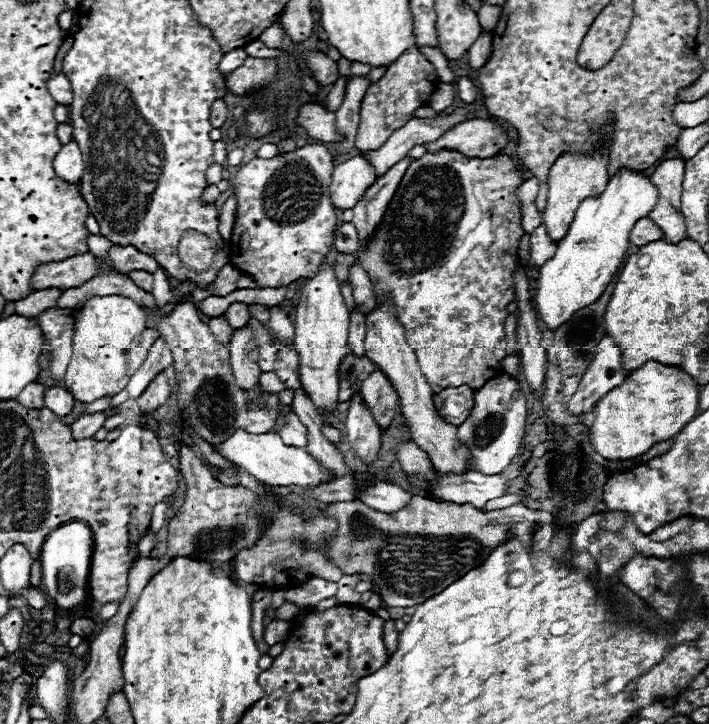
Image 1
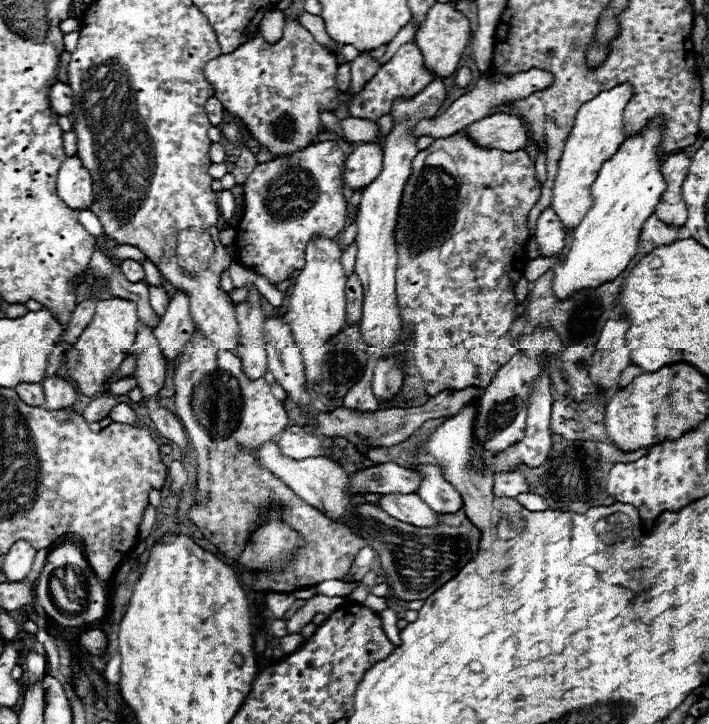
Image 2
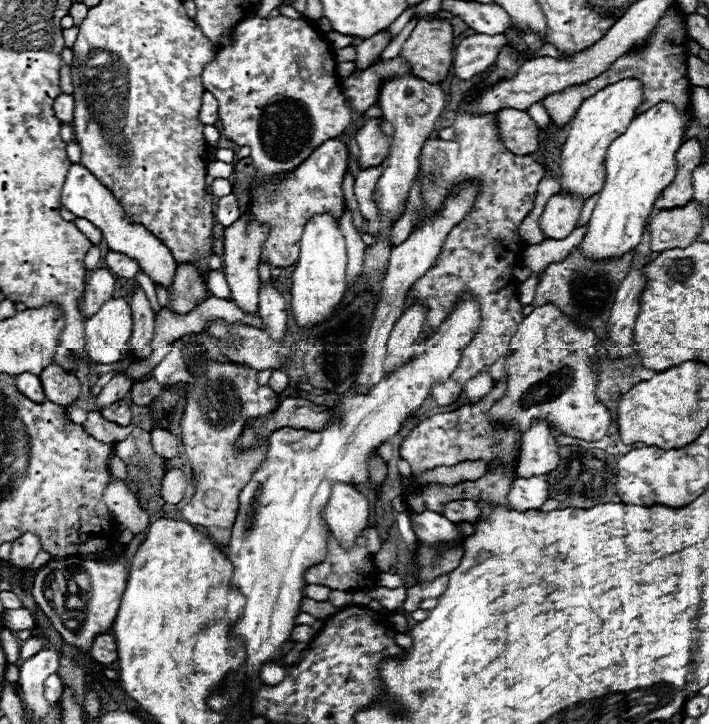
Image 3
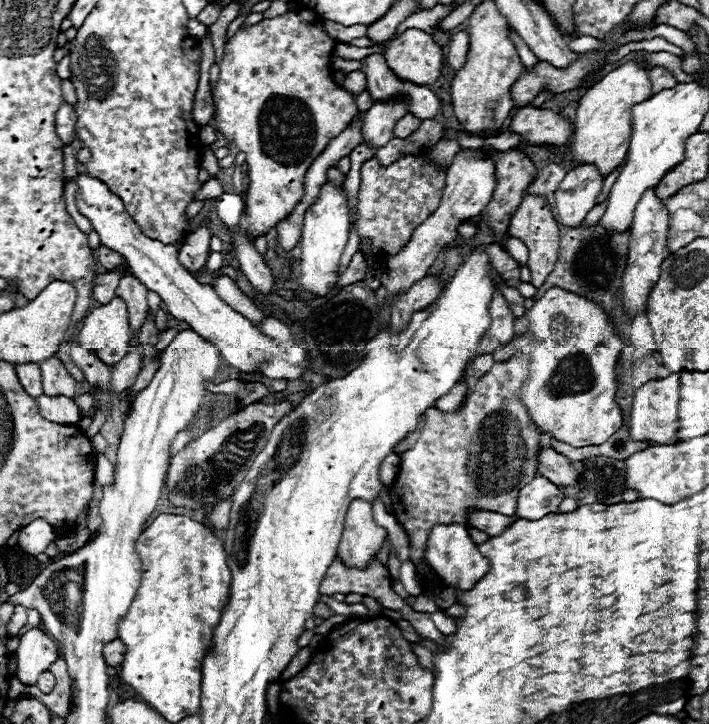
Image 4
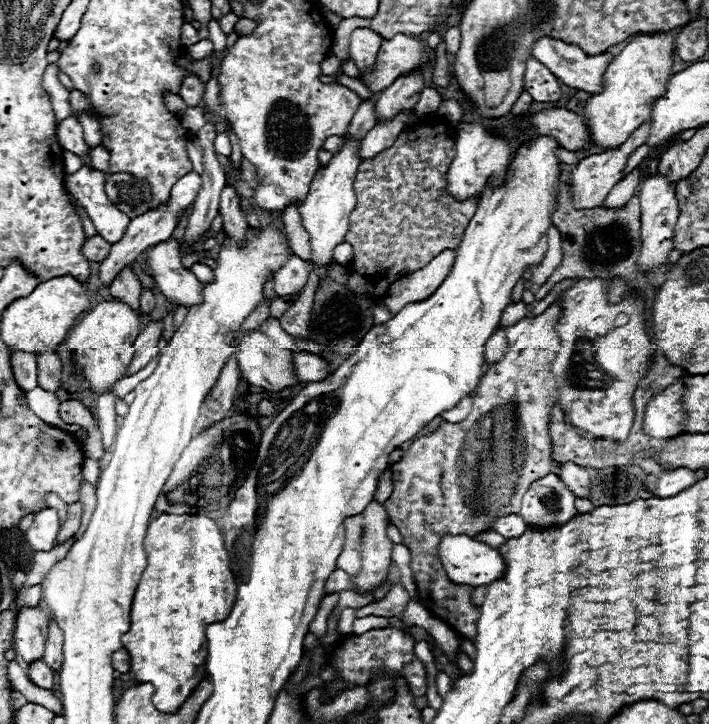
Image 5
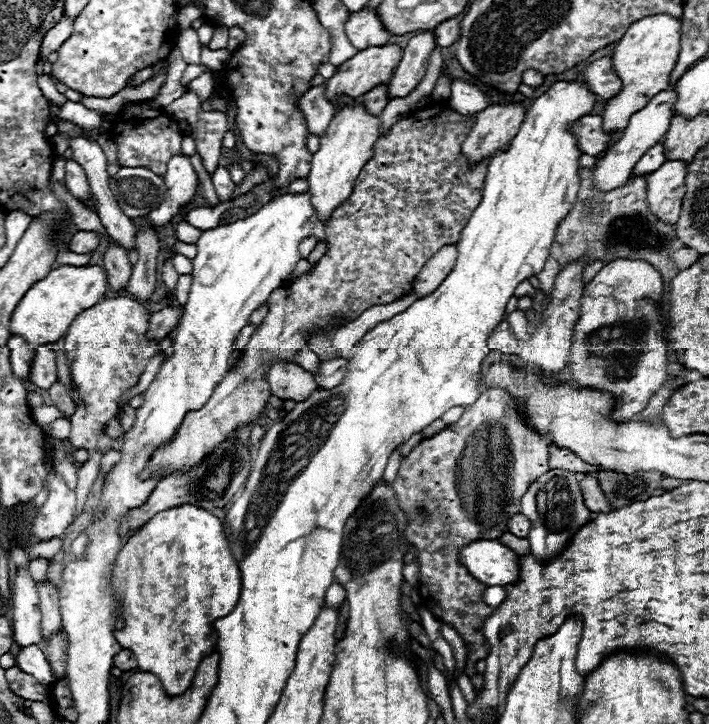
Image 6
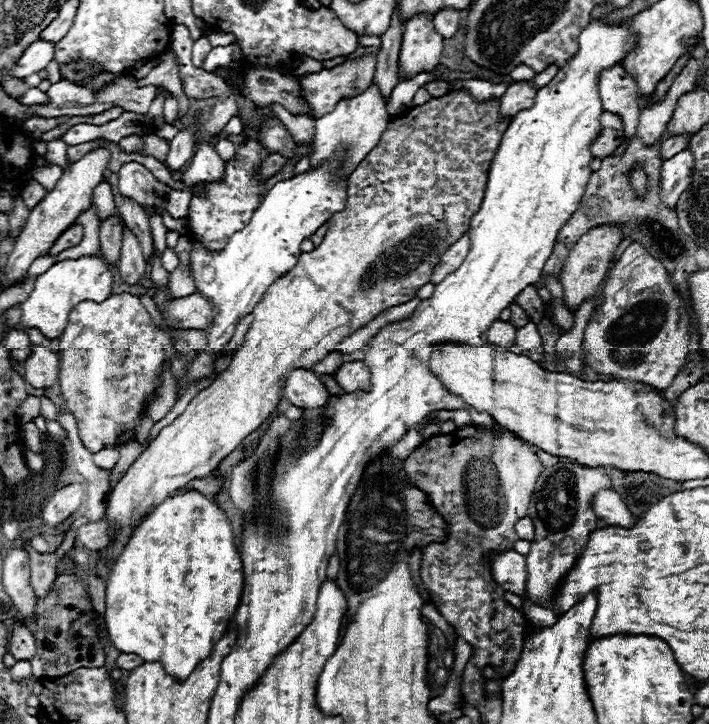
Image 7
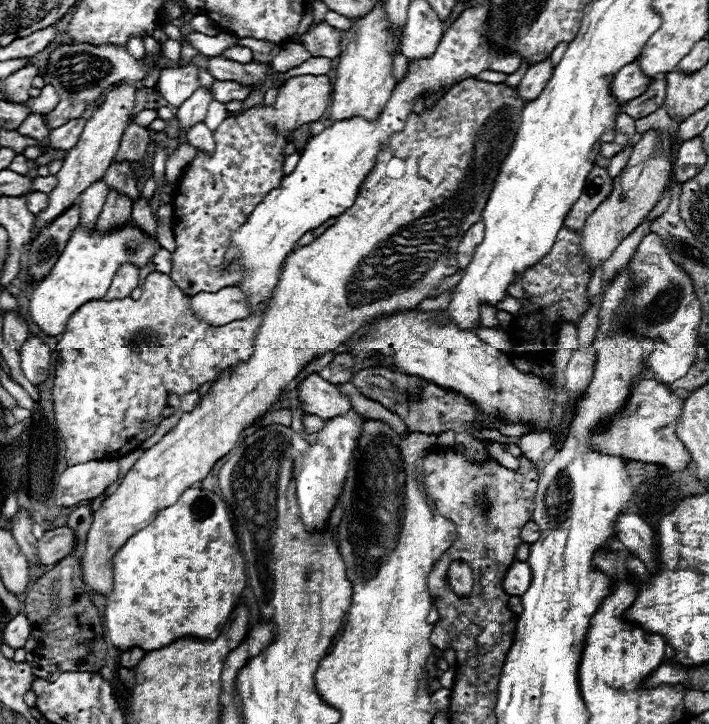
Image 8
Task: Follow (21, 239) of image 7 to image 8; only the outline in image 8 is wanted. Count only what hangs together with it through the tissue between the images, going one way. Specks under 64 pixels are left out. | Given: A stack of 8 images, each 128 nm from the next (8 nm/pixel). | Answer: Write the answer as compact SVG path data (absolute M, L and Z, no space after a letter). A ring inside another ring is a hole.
M124 82L122 86L114 86L114 88L106 94L104 102L94 110L92 118L86 120L84 130L82 130L82 134L80 134L80 140L78 140L76 146L66 154L64 164L62 164L60 172L56 174L56 176L58 176L58 186L56 186L56 190L52 190L52 192L48 194L48 196L50 196L48 208L46 208L44 212L36 214L38 220L36 220L36 226L34 226L34 230L32 230L32 238L38 234L38 230L40 230L46 222L54 220L54 218L56 218L58 214L62 214L68 206L72 206L72 204L78 200L80 192L84 192L92 182L96 182L96 180L102 176L102 172L108 168L108 164L112 162L112 158L116 156L116 152L118 152L118 148L120 148L122 134L124 134L124 130L126 130L126 126L128 126L128 120L130 120L130 116L132 116L132 110L134 110L134 100L136 100L136 86L132 86L132 84L128 84L128 82Z

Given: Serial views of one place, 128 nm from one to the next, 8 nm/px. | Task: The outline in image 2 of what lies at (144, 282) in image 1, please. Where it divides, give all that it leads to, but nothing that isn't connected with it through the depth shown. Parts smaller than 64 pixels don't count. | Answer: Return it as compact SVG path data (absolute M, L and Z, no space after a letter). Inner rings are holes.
M122 260L120 270L122 270L122 274L124 274L130 282L140 282L140 280L144 280L142 264L136 262L136 260Z

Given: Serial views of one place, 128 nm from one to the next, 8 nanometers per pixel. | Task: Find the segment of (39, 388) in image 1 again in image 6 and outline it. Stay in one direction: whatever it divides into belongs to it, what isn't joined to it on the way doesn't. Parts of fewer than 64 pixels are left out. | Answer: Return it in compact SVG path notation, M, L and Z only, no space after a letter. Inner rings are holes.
M12 336L8 340L8 350L10 350L10 364L12 364L12 370L18 378L26 380L28 374L30 374L30 364L32 364L32 358L34 358L34 352L36 348L30 346L28 342L24 342L22 338L18 336Z

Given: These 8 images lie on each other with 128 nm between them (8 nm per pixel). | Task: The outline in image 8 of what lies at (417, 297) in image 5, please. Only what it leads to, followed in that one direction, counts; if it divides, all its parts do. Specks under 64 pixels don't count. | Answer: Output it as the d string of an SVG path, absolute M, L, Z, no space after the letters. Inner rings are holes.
M480 220L464 234L464 238L458 246L458 268L466 268L472 262L474 252L478 248L478 244L482 242L482 238L484 238L484 222Z

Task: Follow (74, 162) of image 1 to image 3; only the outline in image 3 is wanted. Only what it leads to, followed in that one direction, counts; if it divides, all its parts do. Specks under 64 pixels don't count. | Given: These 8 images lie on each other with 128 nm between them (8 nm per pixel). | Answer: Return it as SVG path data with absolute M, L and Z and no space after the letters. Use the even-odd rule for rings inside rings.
M80 164L70 166L64 188L62 188L60 202L72 214L86 218L94 226L98 226L98 230L102 230L104 242L108 244L110 250L118 250L120 254L130 254L130 258L134 258L138 262L138 268L144 274L148 274L156 286L162 286L166 290L172 288L174 276L176 276L176 262L174 262L170 250L158 238L154 238L142 224L130 222L130 218L126 218L126 212L122 210L120 202L114 198L114 194L110 194L110 190L106 190L106 186L102 186L102 182L98 182L98 178L94 178L84 166L80 166Z

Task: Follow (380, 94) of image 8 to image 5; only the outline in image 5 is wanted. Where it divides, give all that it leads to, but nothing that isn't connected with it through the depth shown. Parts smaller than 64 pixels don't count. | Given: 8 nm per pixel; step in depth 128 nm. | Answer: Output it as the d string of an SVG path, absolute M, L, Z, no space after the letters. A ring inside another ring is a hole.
M342 136L344 144L338 150L338 154L332 154L330 162L326 166L320 166L318 172L312 178L310 190L306 200L300 206L300 216L302 216L302 226L306 228L306 232L310 234L310 242L312 242L312 262L314 264L326 264L332 254L334 254L334 246L340 244L344 240L344 234L348 232L350 226L350 212L356 206L356 196L354 196L354 178L360 166L360 140L356 140L354 136Z

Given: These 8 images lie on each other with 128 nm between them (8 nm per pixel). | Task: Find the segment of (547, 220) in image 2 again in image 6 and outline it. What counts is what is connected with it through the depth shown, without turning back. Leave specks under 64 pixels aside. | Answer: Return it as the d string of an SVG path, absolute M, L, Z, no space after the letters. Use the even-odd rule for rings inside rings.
M662 90L662 94L656 94L642 110L638 110L636 114L632 114L632 118L628 120L628 126L622 134L622 138L610 146L600 158L598 162L594 164L594 182L600 190L612 190L612 188L618 188L622 186L628 176L632 174L632 168L638 164L638 158L642 158L642 154L662 142L662 138L666 136L668 132L668 126L670 126L670 118L672 118L672 110L674 110L674 102L678 102L678 94L676 90Z

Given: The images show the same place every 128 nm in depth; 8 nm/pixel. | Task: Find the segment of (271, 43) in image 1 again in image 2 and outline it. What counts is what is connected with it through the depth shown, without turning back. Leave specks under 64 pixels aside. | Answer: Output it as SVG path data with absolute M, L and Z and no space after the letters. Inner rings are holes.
M268 10L260 22L260 30L262 36L268 42L278 42L282 36L282 28L284 28L284 12L280 10Z

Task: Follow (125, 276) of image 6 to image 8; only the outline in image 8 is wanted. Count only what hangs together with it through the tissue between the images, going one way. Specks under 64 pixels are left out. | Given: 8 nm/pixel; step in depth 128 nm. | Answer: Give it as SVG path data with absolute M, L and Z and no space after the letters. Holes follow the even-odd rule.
M108 190L106 202L104 202L102 212L98 216L98 228L100 230L110 230L114 226L126 224L130 220L130 212L132 212L130 198L118 194L116 190Z

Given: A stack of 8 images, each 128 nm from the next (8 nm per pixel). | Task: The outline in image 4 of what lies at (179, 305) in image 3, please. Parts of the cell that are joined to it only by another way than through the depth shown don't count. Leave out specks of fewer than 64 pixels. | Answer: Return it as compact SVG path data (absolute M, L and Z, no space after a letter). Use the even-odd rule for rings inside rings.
M200 222L184 240L182 248L180 248L180 256L178 260L184 264L184 268L188 272L198 272L204 264L206 264L206 258L208 258L208 252L210 252L210 228L206 222Z

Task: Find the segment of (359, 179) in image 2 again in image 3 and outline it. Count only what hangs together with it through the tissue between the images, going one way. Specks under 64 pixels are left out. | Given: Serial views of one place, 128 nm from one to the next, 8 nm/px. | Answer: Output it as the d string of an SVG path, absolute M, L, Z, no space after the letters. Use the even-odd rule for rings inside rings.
M370 118L358 132L356 132L356 142L360 148L360 170L370 168L380 164L388 156L390 148L390 136L386 136L382 130L378 130L378 124L374 118Z

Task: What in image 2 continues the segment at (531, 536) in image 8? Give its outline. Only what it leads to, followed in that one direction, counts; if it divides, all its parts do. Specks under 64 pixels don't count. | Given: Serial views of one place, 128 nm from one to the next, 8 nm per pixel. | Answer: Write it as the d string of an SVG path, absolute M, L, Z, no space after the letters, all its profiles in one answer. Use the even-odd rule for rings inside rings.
M418 466L418 470L424 472L424 478L418 488L418 496L440 514L452 514L460 508L464 508L464 502L460 494L442 478L438 466Z

